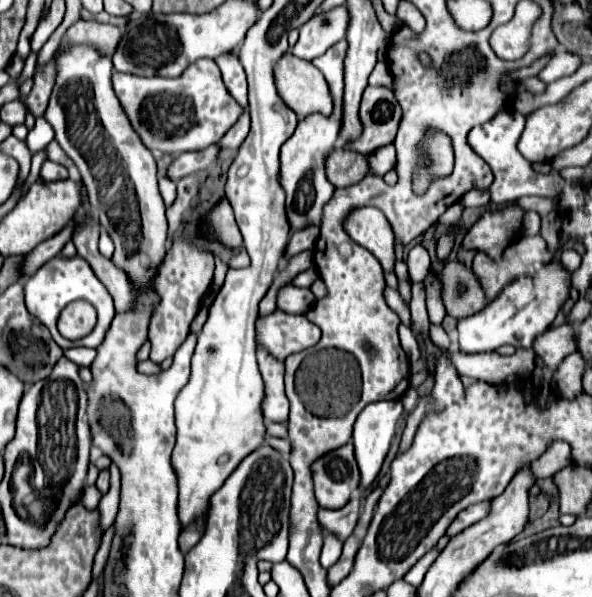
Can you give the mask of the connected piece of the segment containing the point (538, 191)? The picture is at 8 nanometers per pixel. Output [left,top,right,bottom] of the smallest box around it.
[467,106,563,208]

